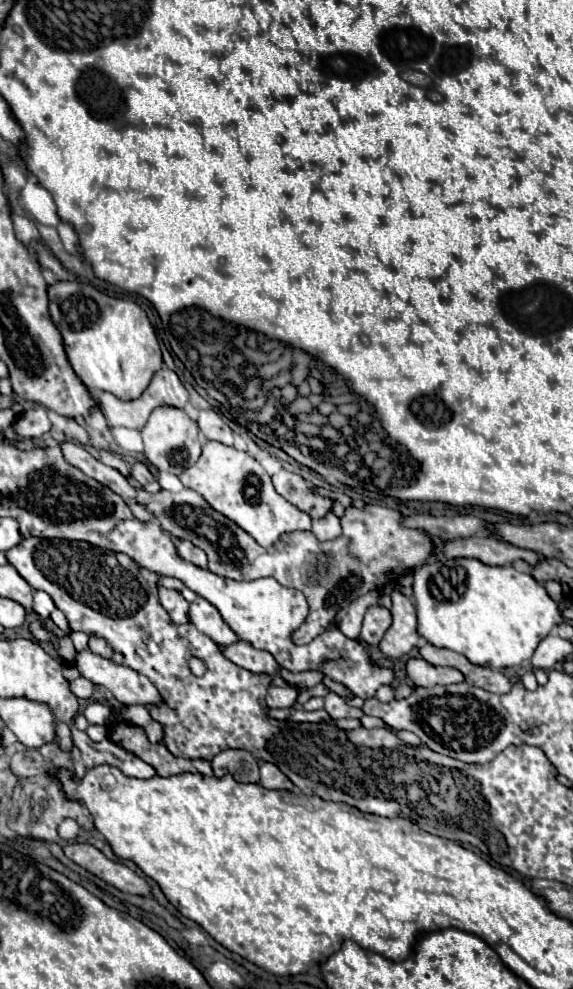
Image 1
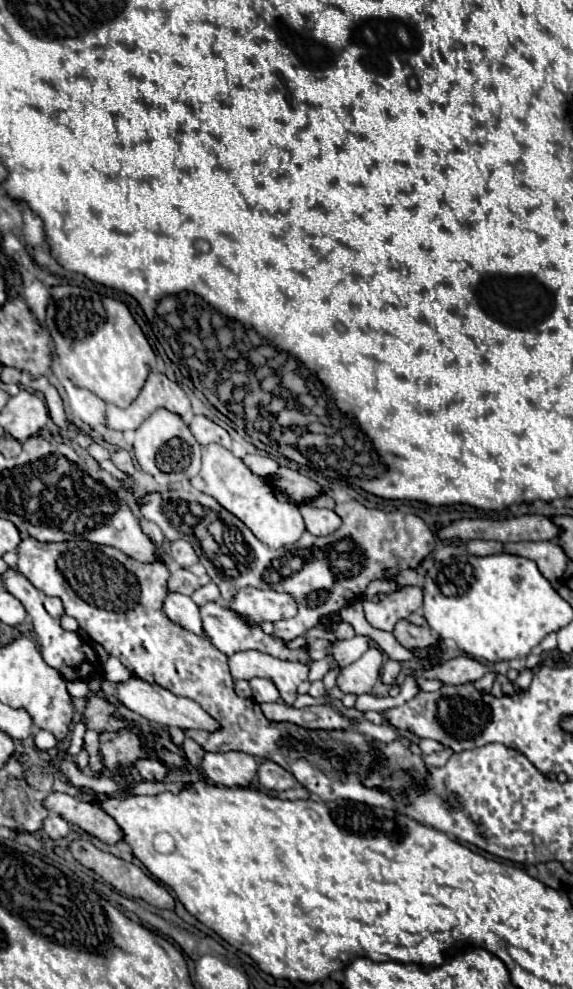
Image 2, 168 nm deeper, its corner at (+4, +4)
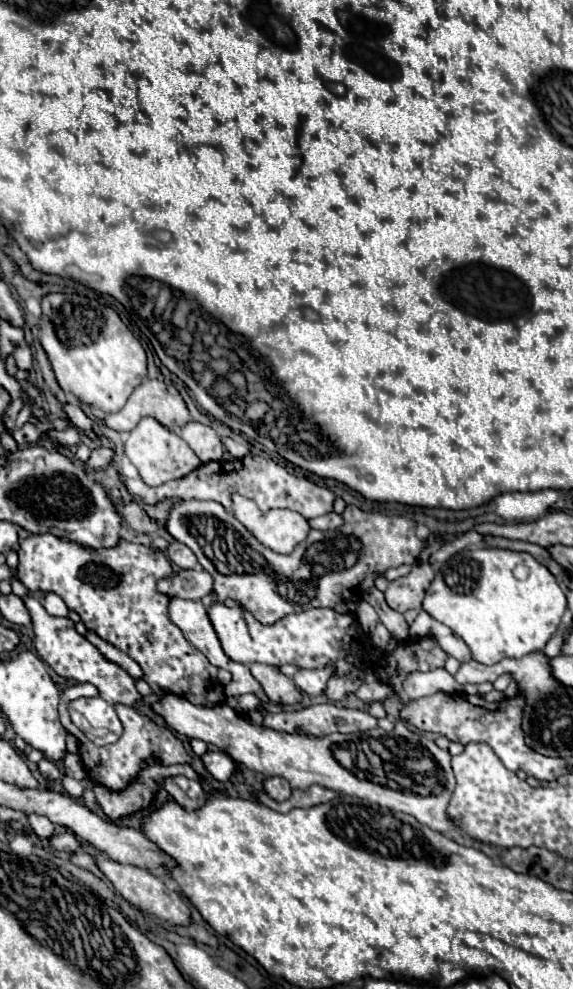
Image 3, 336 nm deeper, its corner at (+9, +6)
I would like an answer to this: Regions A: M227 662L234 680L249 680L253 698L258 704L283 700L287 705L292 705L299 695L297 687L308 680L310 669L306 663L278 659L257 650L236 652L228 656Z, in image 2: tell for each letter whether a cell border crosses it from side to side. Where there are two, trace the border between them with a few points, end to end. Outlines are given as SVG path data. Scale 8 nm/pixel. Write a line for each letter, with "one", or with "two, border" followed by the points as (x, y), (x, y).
A: two, border (249, 680), (253, 677), (267, 678), (275, 686), (281, 699)

